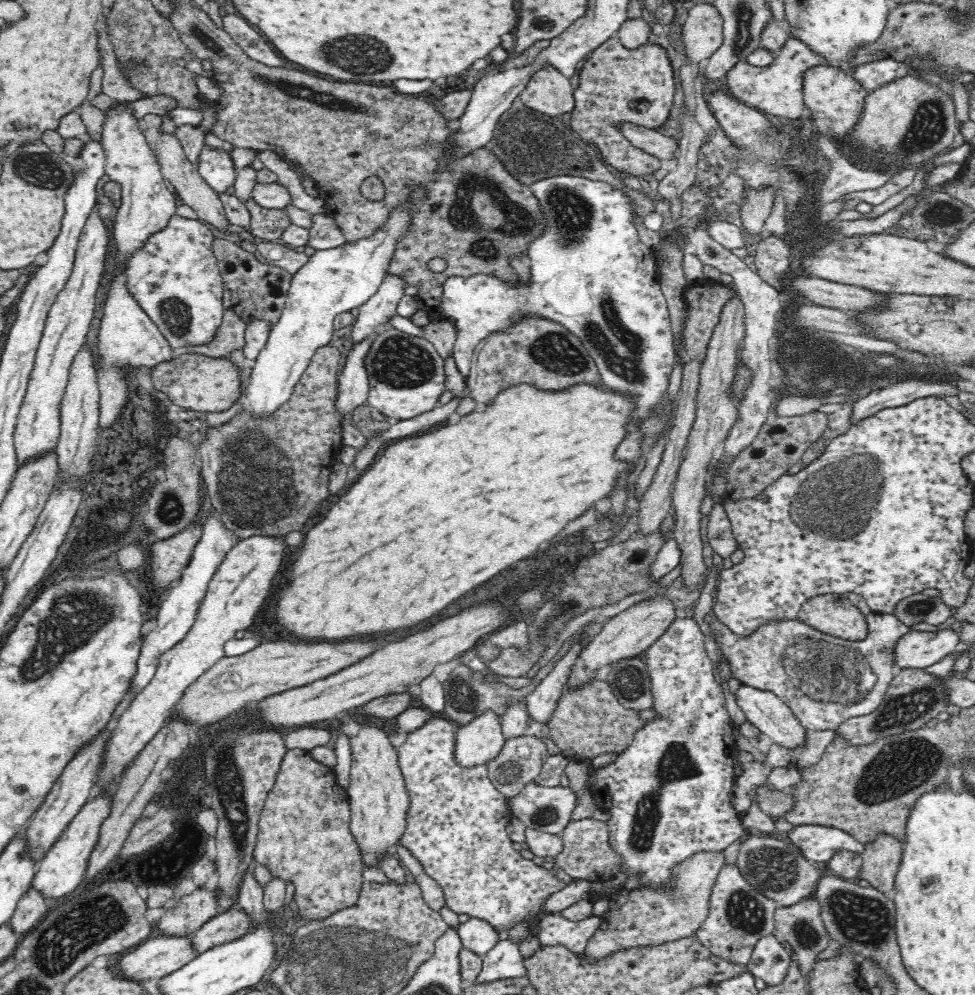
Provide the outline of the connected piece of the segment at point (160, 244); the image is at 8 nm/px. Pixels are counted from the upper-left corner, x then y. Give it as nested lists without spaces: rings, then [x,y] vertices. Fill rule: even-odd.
[[[174,214],[166,228],[150,234],[128,259],[126,289],[172,349],[211,342],[223,321],[222,277],[212,253],[214,233],[200,219]]]

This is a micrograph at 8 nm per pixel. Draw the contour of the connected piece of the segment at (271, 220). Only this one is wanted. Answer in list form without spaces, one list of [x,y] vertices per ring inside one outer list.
[[[252,196],[244,202],[250,213],[248,226],[252,236],[264,241],[280,241],[282,233],[291,225],[291,218],[283,209],[267,209],[260,206]]]

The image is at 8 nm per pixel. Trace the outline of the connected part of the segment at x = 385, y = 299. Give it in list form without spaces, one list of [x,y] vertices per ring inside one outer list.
[[[387,274],[378,290],[358,307],[358,316],[350,328],[350,346],[361,342],[378,332],[378,326],[388,324],[396,315],[398,302],[405,295],[405,288],[410,285],[403,276]]]

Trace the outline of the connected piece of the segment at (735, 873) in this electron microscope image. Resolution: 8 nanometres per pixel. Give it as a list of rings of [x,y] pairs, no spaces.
[[[724,865],[712,887],[708,916],[694,936],[714,956],[746,965],[760,938],[774,934],[777,907],[776,902],[754,890],[736,866]]]

